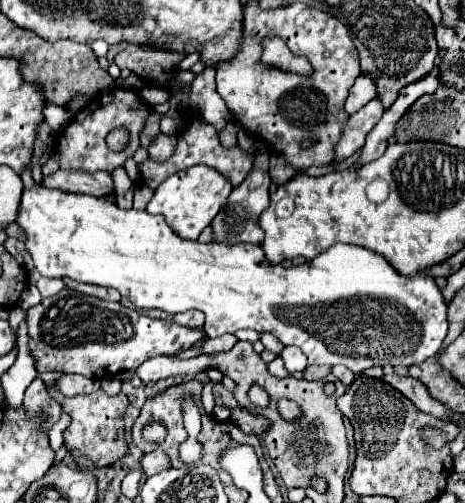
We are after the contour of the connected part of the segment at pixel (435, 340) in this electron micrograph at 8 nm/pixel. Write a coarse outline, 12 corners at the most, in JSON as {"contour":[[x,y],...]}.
{"contour":[[42,184],[36,270],[136,308],[200,310],[354,374],[432,358],[430,276],[334,244],[182,240],[162,216]]}

